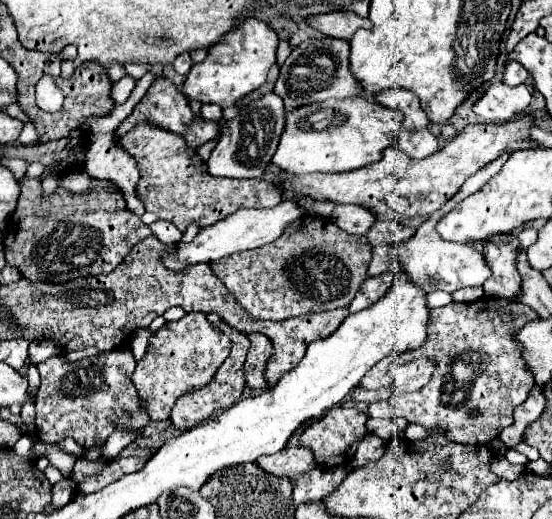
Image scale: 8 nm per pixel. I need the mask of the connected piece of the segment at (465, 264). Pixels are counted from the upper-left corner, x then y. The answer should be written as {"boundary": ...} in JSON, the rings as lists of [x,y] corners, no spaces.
{"boundary":[[[503,152],[497,160],[493,160],[491,164],[483,166],[476,174],[469,177],[462,188],[456,194],[453,194],[439,210],[435,210],[415,232],[415,236],[411,236],[407,242],[401,242],[397,244],[397,264],[401,266],[403,274],[409,278],[411,284],[415,284],[417,288],[421,288],[423,292],[433,292],[433,290],[443,290],[443,292],[449,292],[453,294],[455,290],[459,288],[465,288],[465,286],[481,286],[487,276],[489,276],[489,266],[485,264],[483,260],[483,254],[481,250],[477,250],[475,246],[469,246],[469,244],[453,244],[453,242],[447,242],[443,240],[437,230],[435,230],[435,224],[457,204],[467,196],[477,192],[481,189],[481,186],[485,186],[489,182],[491,176],[495,176],[499,172],[499,168],[503,166],[503,162],[509,158],[509,152]]]}

